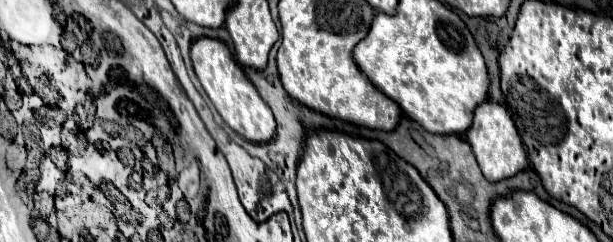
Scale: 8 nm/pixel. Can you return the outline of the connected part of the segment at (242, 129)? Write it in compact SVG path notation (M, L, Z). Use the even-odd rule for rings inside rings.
M211 37L195 39L191 45L191 61L193 61L193 69L199 77L205 93L209 95L211 103L215 105L215 109L219 111L223 121L247 141L253 141L253 143L271 141L271 135L275 135L273 113L267 107L267 103L261 99L261 95L257 93L255 85L245 77L243 69L233 59L227 45L219 39L211 39Z

